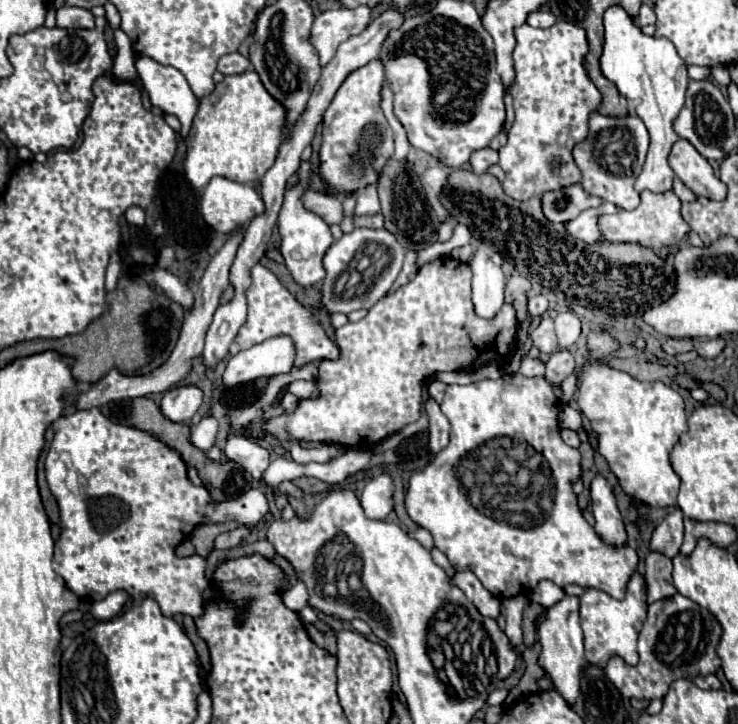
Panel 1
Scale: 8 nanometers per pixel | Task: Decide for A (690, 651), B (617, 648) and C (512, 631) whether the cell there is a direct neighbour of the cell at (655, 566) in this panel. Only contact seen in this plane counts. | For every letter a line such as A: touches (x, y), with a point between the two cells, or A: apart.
A: touches (662, 598)
B: touches (645, 589)
C: apart

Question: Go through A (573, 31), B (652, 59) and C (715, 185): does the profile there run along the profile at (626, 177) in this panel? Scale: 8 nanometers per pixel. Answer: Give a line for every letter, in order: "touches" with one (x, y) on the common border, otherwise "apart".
A: touches (580, 142)
B: touches (646, 150)
C: apart

